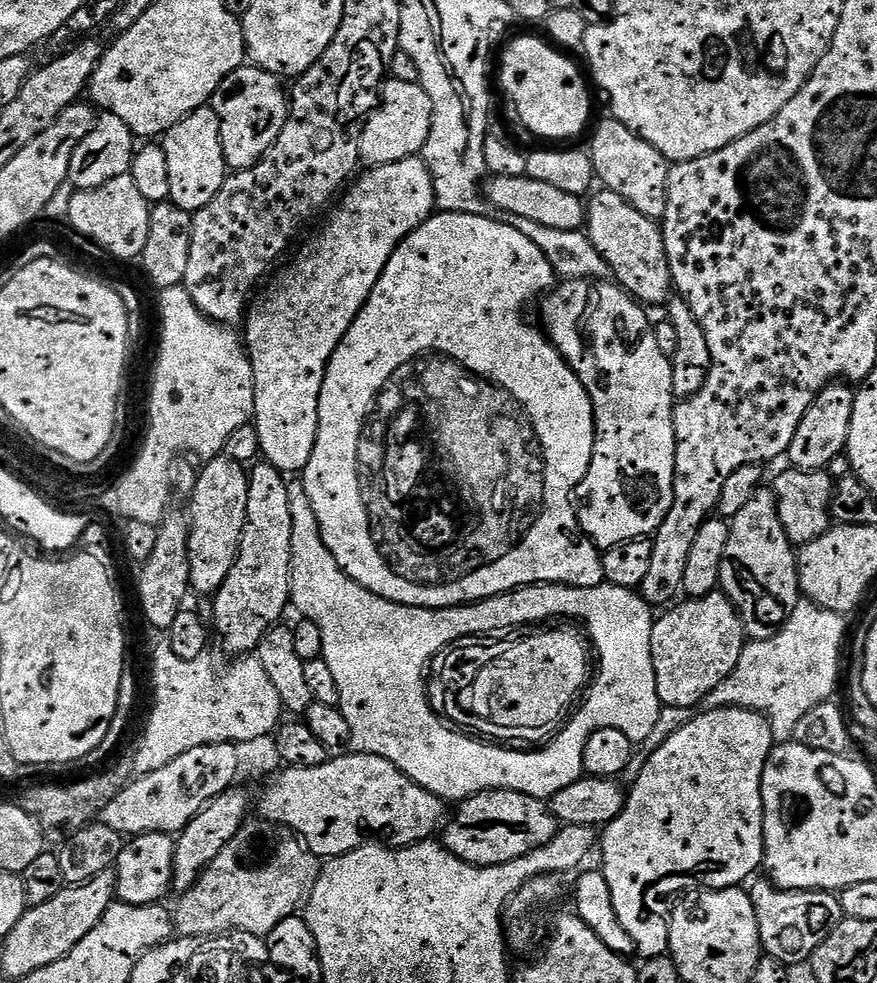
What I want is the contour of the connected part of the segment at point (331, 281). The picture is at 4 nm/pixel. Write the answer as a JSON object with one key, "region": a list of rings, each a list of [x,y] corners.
{"region":[[[423,159],[378,164],[364,171],[351,181],[350,187],[343,193],[344,201],[335,205],[336,213],[313,242],[312,249],[302,253],[296,265],[286,269],[265,290],[261,300],[251,301],[242,324],[244,347],[254,370],[254,423],[259,428],[261,455],[267,463],[285,474],[301,473],[313,454],[324,371],[334,350],[370,298],[396,247],[411,232],[422,227],[436,208],[434,182]]]}

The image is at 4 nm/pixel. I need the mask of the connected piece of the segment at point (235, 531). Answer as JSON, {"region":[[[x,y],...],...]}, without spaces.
{"region":[[[229,456],[212,457],[201,467],[197,475],[197,484],[190,497],[192,514],[190,513],[189,527],[189,562],[191,591],[201,592],[211,597],[226,582],[226,574],[236,565],[236,556],[240,552],[240,539],[244,533],[246,522],[246,502],[248,501],[248,472],[245,465],[231,460]]]}

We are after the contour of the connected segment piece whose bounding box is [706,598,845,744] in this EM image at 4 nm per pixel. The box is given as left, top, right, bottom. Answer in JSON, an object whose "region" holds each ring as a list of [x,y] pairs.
{"region":[[[802,598],[794,606],[794,614],[783,628],[768,640],[752,640],[745,643],[738,658],[738,666],[729,676],[706,697],[708,708],[748,708],[768,717],[772,725],[772,739],[776,744],[786,744],[792,740],[798,721],[806,715],[806,710],[822,702],[833,699],[836,679],[840,676],[840,647],[844,644],[845,617],[815,604],[813,600]]]}

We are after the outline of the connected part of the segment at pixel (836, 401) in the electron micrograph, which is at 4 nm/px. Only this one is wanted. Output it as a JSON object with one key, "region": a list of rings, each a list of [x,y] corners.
{"region":[[[847,383],[827,384],[814,398],[810,410],[802,414],[802,422],[798,422],[798,430],[794,430],[794,438],[786,453],[787,463],[803,472],[823,472],[830,462],[834,462],[834,458],[845,455],[855,401],[856,393]]]}

